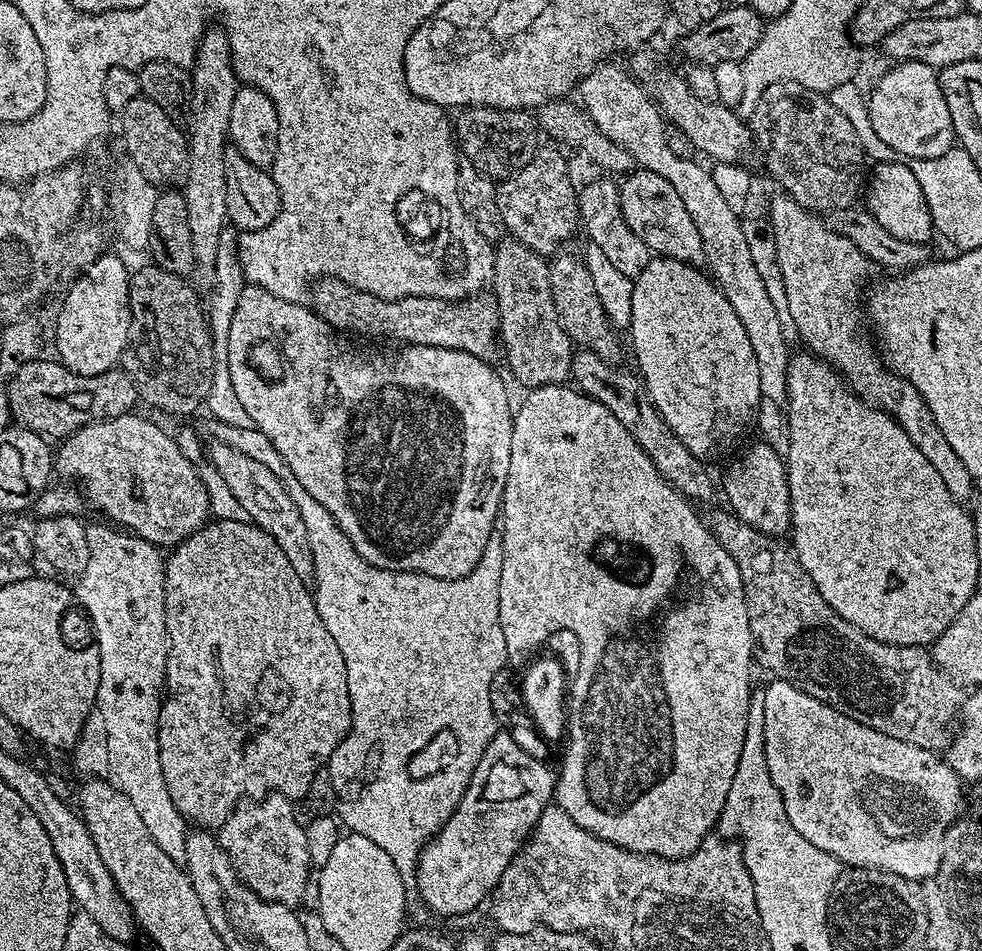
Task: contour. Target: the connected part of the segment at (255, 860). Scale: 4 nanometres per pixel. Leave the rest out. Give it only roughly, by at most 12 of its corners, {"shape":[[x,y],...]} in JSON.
{"shape":[[281,792],[218,830],[241,882],[289,906],[307,894],[305,825]]}

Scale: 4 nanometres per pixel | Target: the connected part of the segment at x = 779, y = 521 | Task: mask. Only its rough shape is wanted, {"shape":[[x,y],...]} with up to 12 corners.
{"shape":[[757,442],[728,468],[732,515],[767,536],[792,527],[788,466]]}

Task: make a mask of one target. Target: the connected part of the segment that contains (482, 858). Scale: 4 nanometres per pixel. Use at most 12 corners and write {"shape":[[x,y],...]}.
{"shape":[[497,731],[414,887],[440,916],[491,897],[556,776]]}

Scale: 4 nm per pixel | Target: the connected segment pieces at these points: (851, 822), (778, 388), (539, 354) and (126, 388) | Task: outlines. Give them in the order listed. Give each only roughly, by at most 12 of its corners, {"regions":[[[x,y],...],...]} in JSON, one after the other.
{"regions":[[[773,679],[766,766],[841,865],[928,882],[966,788]],[[631,71],[578,85],[602,134],[678,190],[746,329],[760,395],[788,398],[782,312],[712,172],[679,156]],[[511,238],[491,291],[508,368],[524,390],[563,385],[574,345],[549,261]],[[59,359],[7,381],[19,427],[60,442],[138,404],[123,367],[83,376]]]}

